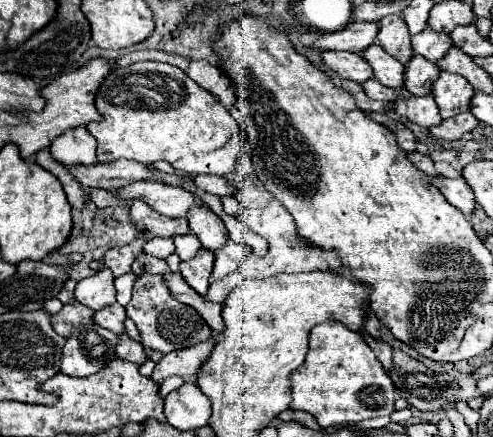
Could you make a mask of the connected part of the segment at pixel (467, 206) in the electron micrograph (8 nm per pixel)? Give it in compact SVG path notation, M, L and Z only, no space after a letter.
M438 175L438 177L434 177L430 183L432 183L434 187L438 187L438 191L446 197L446 201L448 201L450 205L458 207L458 209L470 219L470 215L472 215L472 211L474 211L476 205L474 205L474 195L470 193L464 177L452 179L452 177Z

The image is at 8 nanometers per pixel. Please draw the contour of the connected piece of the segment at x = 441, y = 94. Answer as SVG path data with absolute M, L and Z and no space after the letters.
M440 73L432 85L432 95L442 119L448 119L470 109L470 97L474 95L474 89L464 77L458 77L454 73Z

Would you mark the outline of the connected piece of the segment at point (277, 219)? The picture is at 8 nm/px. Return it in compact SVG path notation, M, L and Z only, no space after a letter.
M242 155L236 163L234 173L226 175L228 181L234 181L234 185L240 191L240 213L238 217L258 235L262 235L268 241L268 253L266 257L256 257L250 255L248 261L244 261L238 267L238 273L226 275L220 281L214 281L208 289L208 293L204 295L206 301L218 303L222 305L226 301L226 295L240 285L240 281L244 279L260 279L260 277L270 277L270 275L278 275L278 273L304 273L304 271L316 271L316 269L330 269L330 271L338 271L338 257L334 257L334 253L326 253L324 249L318 249L316 245L304 245L304 241L298 237L296 229L294 229L294 219L290 217L290 213L286 213L286 209L282 209L282 205L278 201L274 201L274 197L270 197L270 193L266 193L264 185L258 181L258 177L254 177L254 169L252 169L252 161L250 157Z

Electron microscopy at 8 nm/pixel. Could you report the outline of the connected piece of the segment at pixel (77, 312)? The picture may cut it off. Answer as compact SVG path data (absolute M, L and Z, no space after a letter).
M72 299L56 315L52 315L50 323L52 323L52 327L54 327L54 331L58 335L68 337L70 329L74 329L76 325L80 325L80 323L92 323L92 315L94 315L94 311L90 311L90 307L86 307L80 301Z

